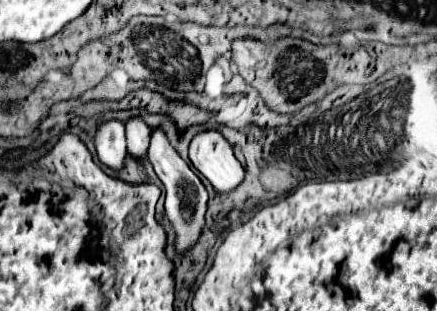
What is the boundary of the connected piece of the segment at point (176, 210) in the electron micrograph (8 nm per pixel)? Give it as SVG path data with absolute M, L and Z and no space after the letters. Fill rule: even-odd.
M149 128L149 130L151 130L151 146L147 152L147 160L165 186L165 192L167 192L165 212L167 212L167 216L177 232L177 250L187 252L187 248L195 246L195 242L199 240L199 234L201 234L203 224L205 224L207 190L201 184L201 180L197 178L197 174L189 168L189 164L185 160L181 160L177 150L169 144L163 130L159 130L159 128Z

